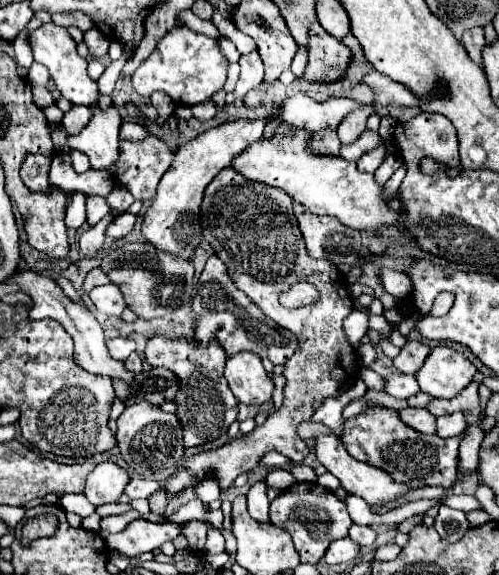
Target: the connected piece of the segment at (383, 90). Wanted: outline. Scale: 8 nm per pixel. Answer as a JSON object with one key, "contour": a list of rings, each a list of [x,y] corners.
{"contour":[[[376,70],[364,74],[362,82],[368,84],[376,92],[374,100],[380,102],[382,106],[386,106],[388,102],[396,102],[396,104],[404,104],[404,106],[420,104],[420,100],[416,96],[412,96],[412,92],[408,92],[408,88],[404,88],[402,84],[396,84],[394,80],[388,80],[388,76],[380,76],[380,72],[376,72]]]}

